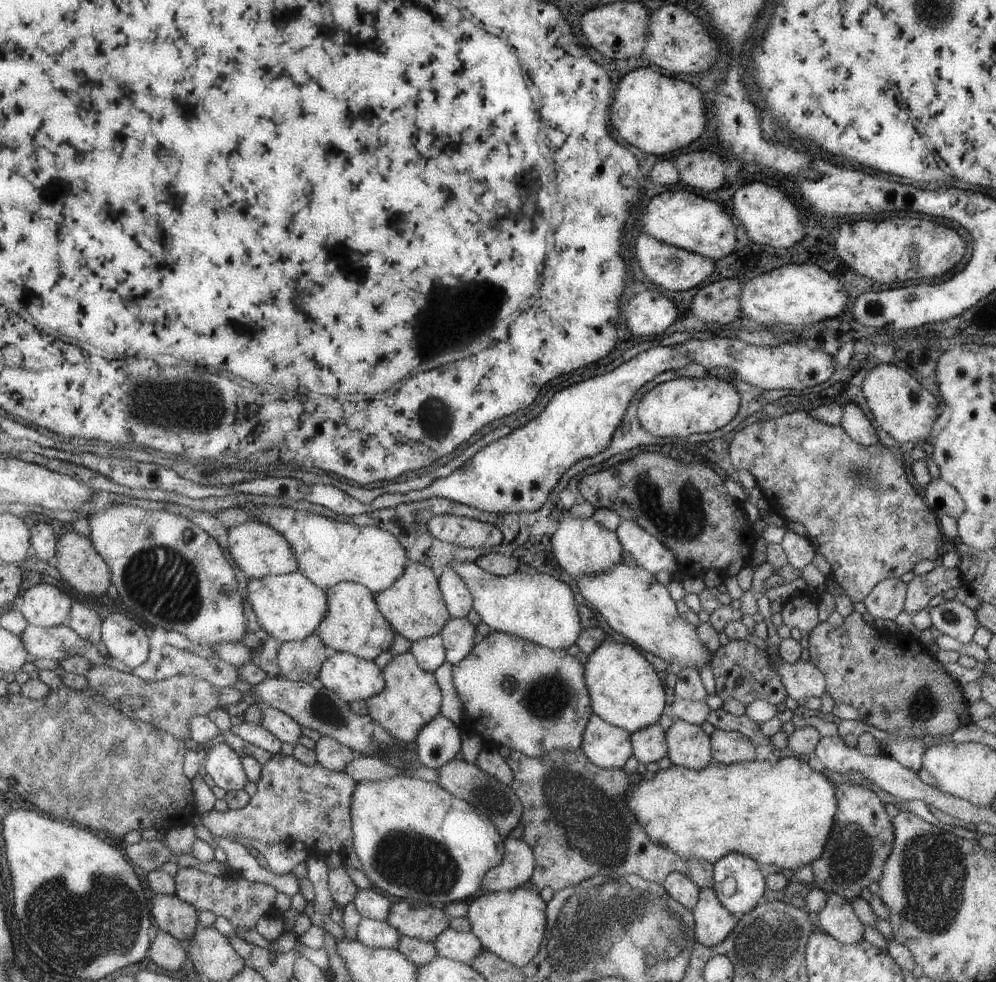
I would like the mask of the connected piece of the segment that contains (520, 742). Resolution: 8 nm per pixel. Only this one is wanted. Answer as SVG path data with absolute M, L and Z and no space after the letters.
M499 631L489 632L486 636L482 638L480 642L473 644L470 651L460 660L452 664L452 683L455 692L460 698L460 704L463 704L464 714L469 718L470 722L473 722L474 732L479 735L482 740L489 740L489 742L495 742L501 746L507 746L510 750L514 750L524 754L528 757L540 757L547 751L553 749L574 749L580 748L581 737L583 729L585 728L585 723L592 713L592 708L590 705L590 698L587 694L587 689L585 688L584 668L581 662L576 657L572 657L565 649L561 650L551 650L538 644L531 643L530 641L525 641L519 637L508 635L507 633L500 633Z

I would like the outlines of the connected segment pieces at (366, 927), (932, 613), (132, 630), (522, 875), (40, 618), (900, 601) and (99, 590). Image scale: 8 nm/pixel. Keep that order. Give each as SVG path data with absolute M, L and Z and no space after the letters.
M361 917L356 930L356 939L369 948L394 948L399 940L398 932L385 921Z
M941 601L929 609L930 626L941 634L951 636L960 644L971 642L973 633L980 626L974 610L969 609L959 601Z
M108 614L102 620L100 640L107 649L107 656L129 667L134 668L147 660L150 649L147 634L125 614Z
M505 838L502 859L483 875L479 888L485 892L506 891L527 882L534 867L531 849L521 839Z
M51 584L31 586L22 597L21 611L29 624L36 627L54 627L69 623L71 598Z
M898 578L880 580L862 600L866 612L875 620L893 620L904 610L906 584Z
M76 531L66 532L55 543L55 554L51 563L61 578L79 594L101 596L107 586L111 586L111 572L105 561L97 554L89 537L80 535Z

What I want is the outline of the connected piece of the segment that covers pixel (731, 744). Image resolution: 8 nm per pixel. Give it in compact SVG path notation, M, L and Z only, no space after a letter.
M715 729L709 736L712 760L724 765L755 760L755 745L737 731Z

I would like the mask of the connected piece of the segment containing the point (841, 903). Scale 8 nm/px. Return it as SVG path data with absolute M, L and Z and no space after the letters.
M826 893L825 905L818 911L819 926L840 943L854 943L862 938L863 925L851 905L838 894Z

